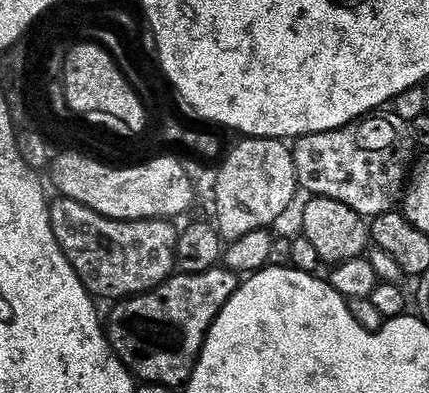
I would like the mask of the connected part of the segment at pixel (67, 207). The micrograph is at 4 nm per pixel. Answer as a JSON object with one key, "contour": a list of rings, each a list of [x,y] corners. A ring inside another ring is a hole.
{"contour":[[[66,197],[56,198],[51,205],[51,220],[53,233],[67,254],[67,260],[81,277],[92,296],[103,299],[122,301],[133,295],[143,295],[155,287],[166,283],[177,271],[177,260],[180,258],[180,228],[175,228],[174,222],[166,219],[106,219],[101,213],[81,205]]]}

